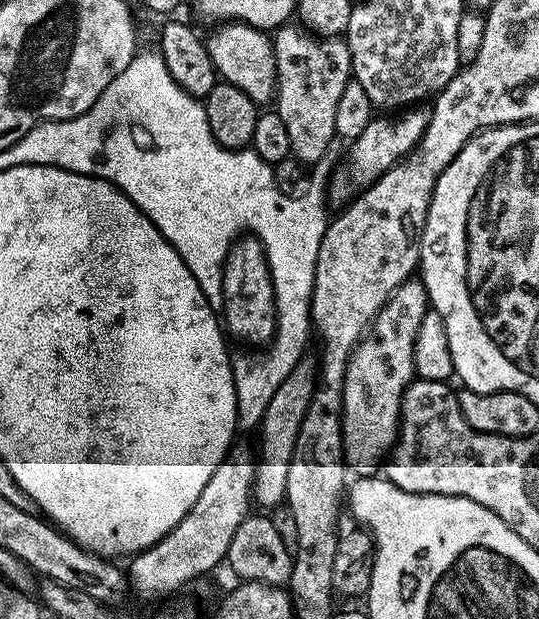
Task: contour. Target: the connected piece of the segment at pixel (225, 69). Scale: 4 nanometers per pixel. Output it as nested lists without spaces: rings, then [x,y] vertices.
[[[222,22],[211,36],[205,37],[206,49],[214,63],[214,69],[225,83],[236,86],[252,98],[252,102],[259,106],[275,99],[276,62],[274,61],[274,41],[263,29],[254,28],[251,24],[237,22]]]

